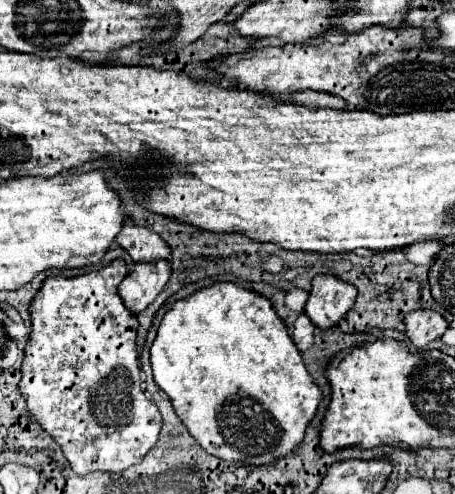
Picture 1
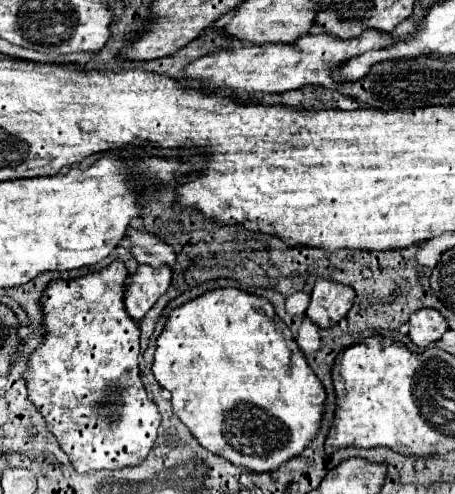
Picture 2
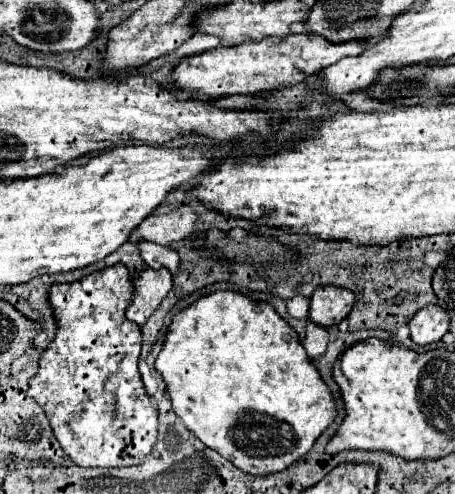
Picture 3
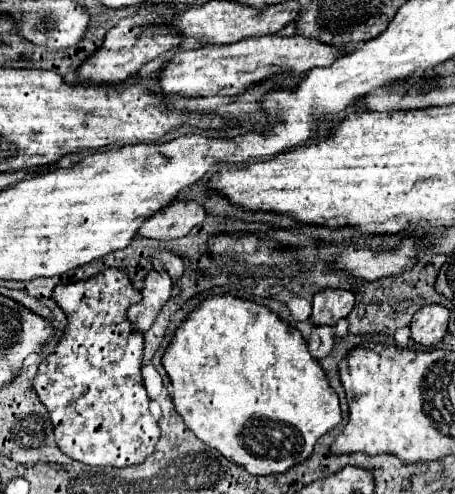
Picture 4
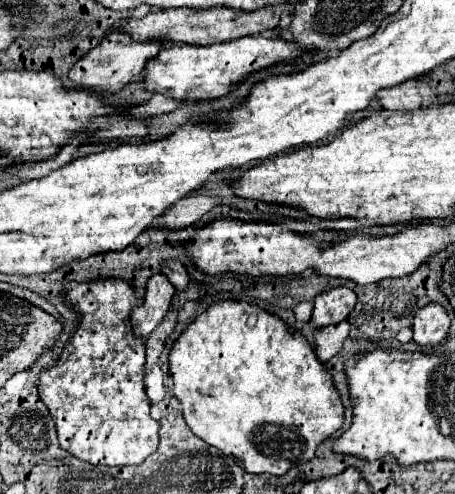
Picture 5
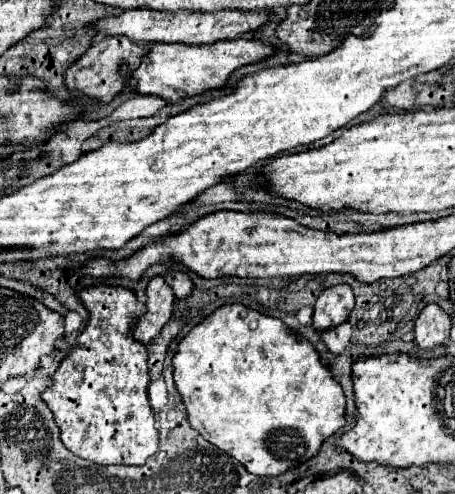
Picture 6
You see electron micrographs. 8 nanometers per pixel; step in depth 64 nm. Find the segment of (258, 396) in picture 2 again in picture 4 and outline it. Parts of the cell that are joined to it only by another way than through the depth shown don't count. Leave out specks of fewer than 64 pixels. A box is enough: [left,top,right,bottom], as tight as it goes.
[162,294,342,476]

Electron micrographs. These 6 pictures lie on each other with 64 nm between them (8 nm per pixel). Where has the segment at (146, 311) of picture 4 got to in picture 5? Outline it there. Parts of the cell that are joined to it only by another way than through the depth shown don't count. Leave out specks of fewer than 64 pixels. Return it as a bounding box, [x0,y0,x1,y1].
[130,274,176,338]

